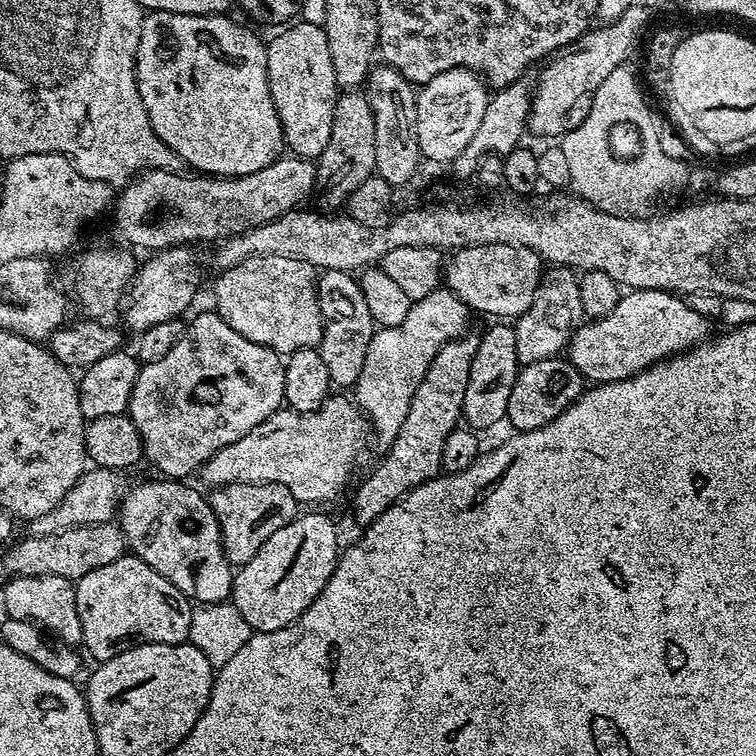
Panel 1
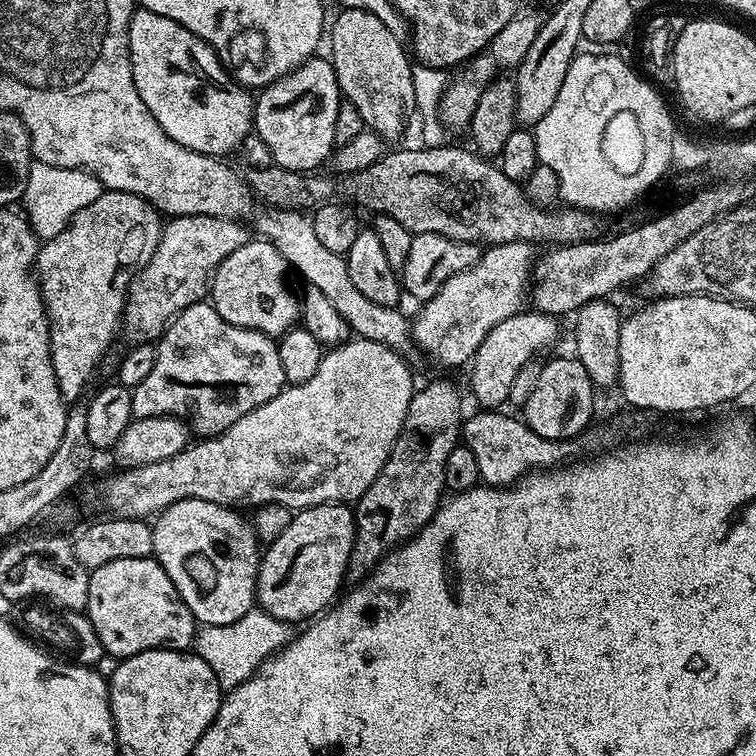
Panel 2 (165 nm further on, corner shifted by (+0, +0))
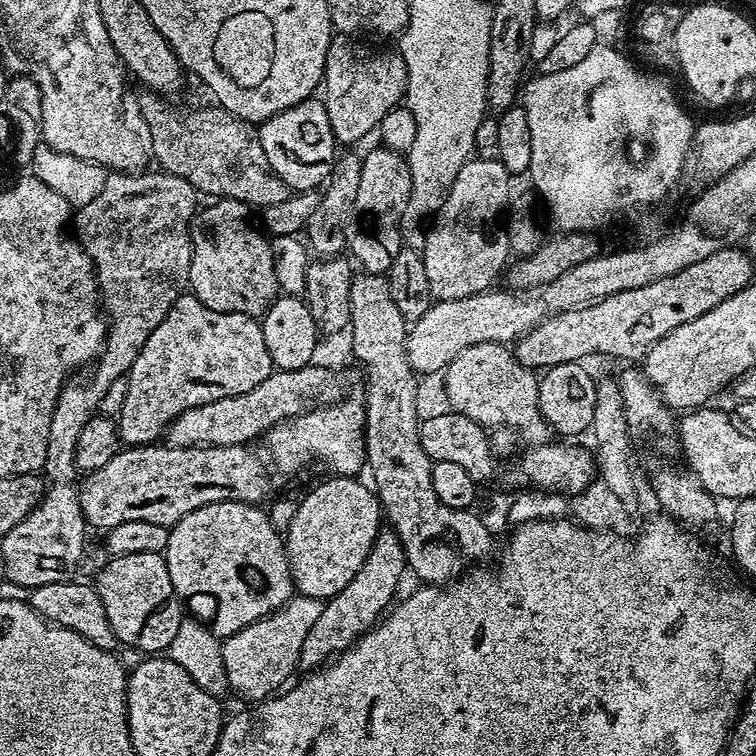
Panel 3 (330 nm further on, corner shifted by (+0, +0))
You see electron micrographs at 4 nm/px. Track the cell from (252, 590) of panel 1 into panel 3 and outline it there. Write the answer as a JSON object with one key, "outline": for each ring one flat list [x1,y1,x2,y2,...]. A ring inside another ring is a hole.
{"outline":[[335,474,324,479,328,480,322,481,317,488,312,488,305,496,299,497,298,514,294,514,294,522,290,522,284,536,284,549,288,552,293,589,301,596,309,596,321,602,339,594,346,582,350,582,350,578,354,578,354,574,362,570,362,562,366,562,366,554,370,554,374,538,382,531,380,498,367,483,364,485,356,476]]}

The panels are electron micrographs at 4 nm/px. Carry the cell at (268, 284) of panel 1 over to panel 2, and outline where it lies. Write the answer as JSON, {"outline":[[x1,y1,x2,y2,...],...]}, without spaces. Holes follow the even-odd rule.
{"outline":[[252,238,248,244,234,250,211,275,210,303,226,322,239,328,253,328,270,337,279,338,297,323,300,301,297,293,288,289,288,263,274,250,269,240]]}

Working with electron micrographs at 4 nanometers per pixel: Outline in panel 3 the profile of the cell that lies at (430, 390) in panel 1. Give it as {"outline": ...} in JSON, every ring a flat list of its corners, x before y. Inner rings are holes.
{"outline":[[382,530,374,538,374,546,370,546,370,554,366,554,362,570,358,570,358,574,354,574,354,578,346,582,346,586,339,594,323,601,324,609,322,614,318,614,318,622,310,626,306,642,302,642,299,667,304,670,315,670,329,663,340,653,345,652,357,638,369,631,393,603,392,595,395,594,404,572,406,576,407,568,402,542,395,532]]}

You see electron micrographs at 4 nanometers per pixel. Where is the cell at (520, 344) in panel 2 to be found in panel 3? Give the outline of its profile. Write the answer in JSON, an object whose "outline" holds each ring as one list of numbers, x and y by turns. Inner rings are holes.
{"outline":[[733,246,723,248,710,258,702,258,702,262,694,262,694,266,686,266,686,270,678,270,678,274,670,274,670,278,658,278,658,282,650,282,650,286,638,286,638,290,624,290,622,294,612,294,597,304,586,306,582,310,559,312,549,320,542,321,537,328,531,328,528,333,515,341,516,360,533,370,547,370,559,364,575,364,587,361,587,356,597,352,600,356,617,356,624,362,643,361,644,355,666,334,678,330,678,326,686,322,694,322,706,310,714,310,718,302,726,302,734,294,738,294,748,284,753,283,752,260,743,247]]}

